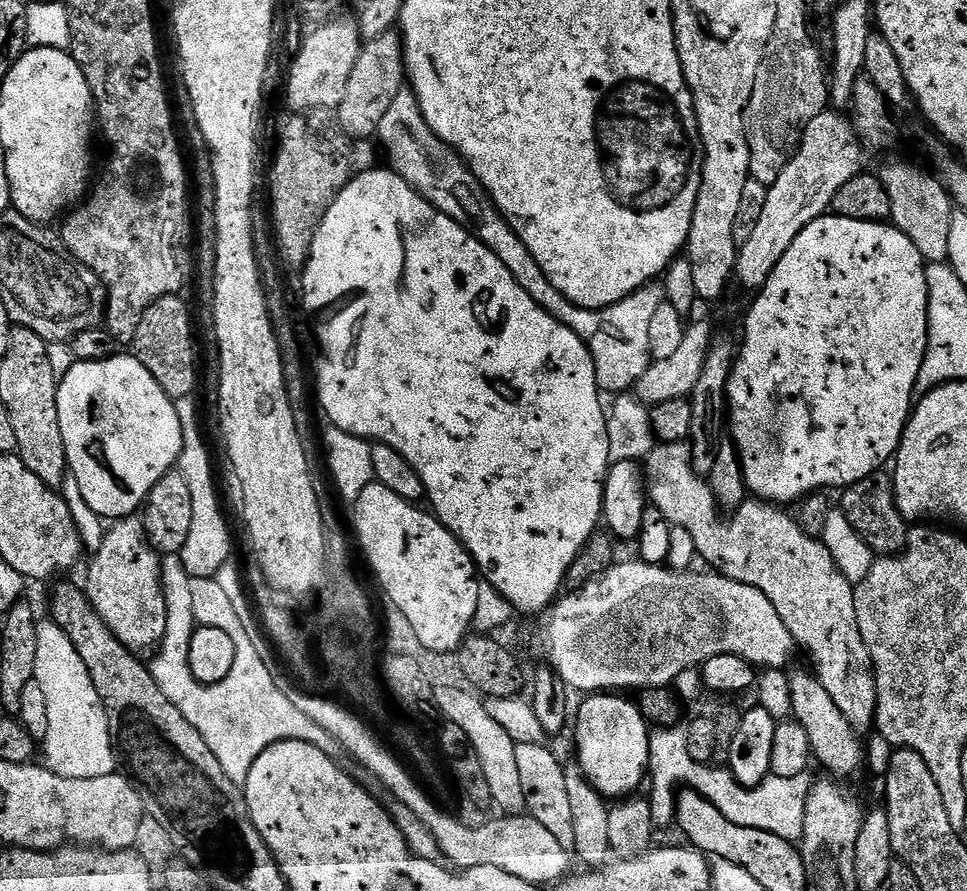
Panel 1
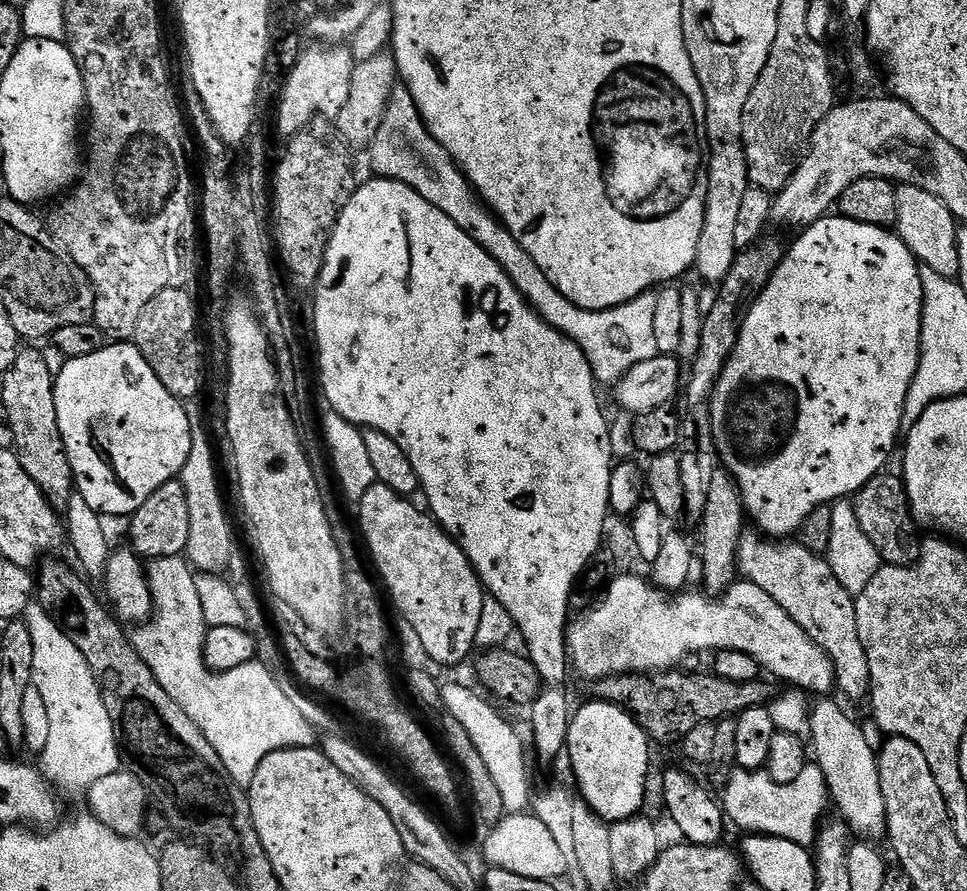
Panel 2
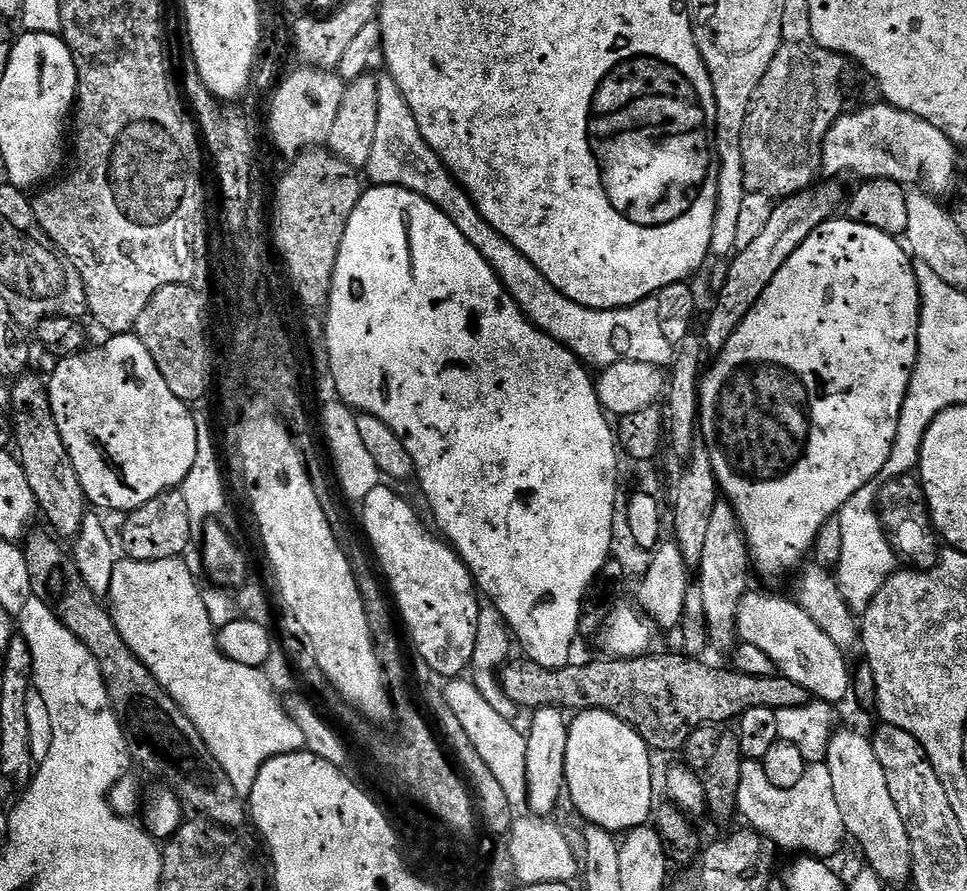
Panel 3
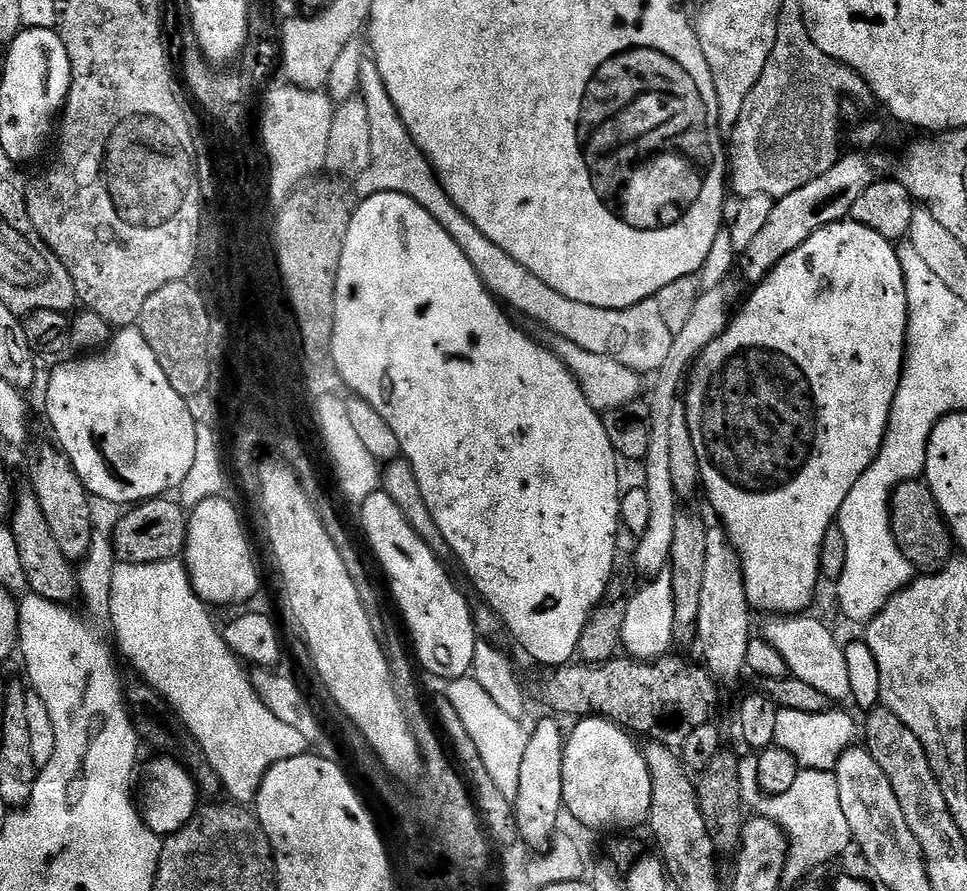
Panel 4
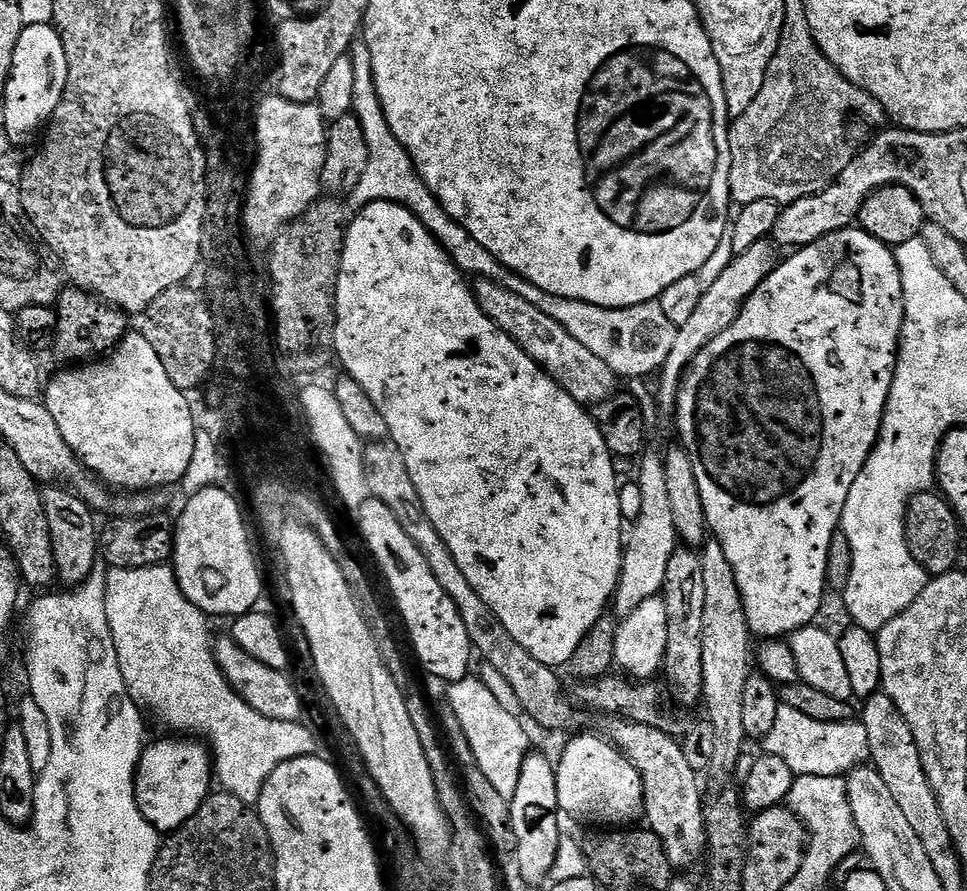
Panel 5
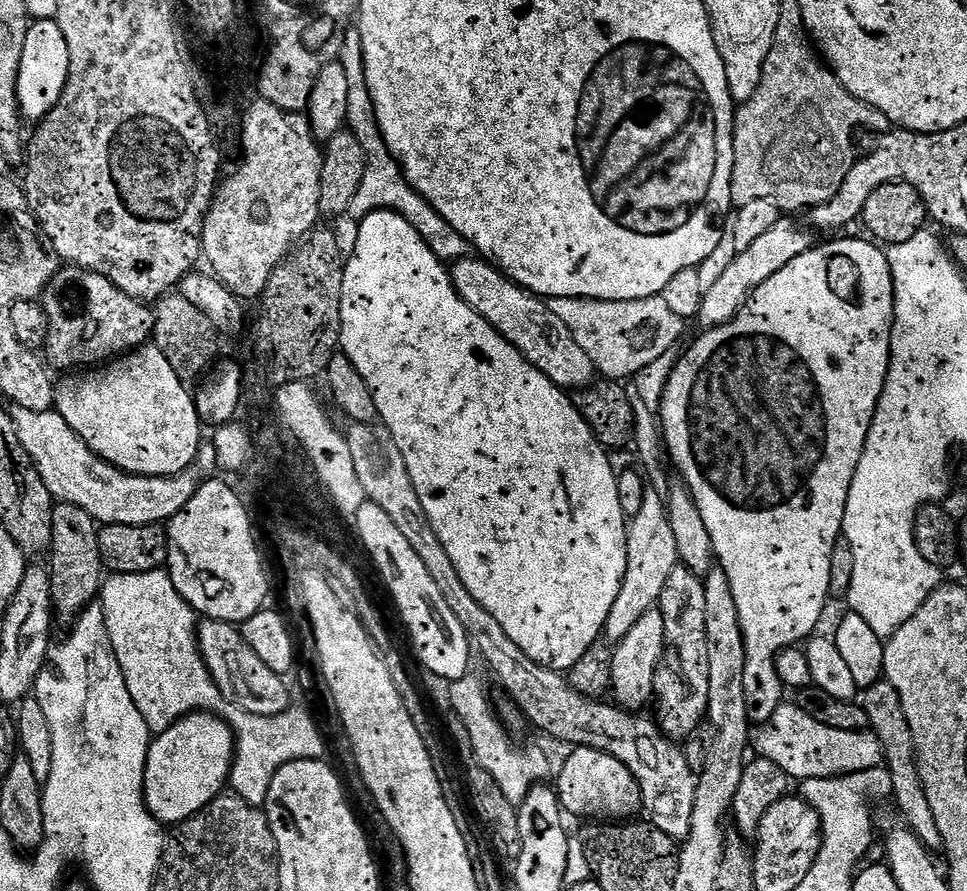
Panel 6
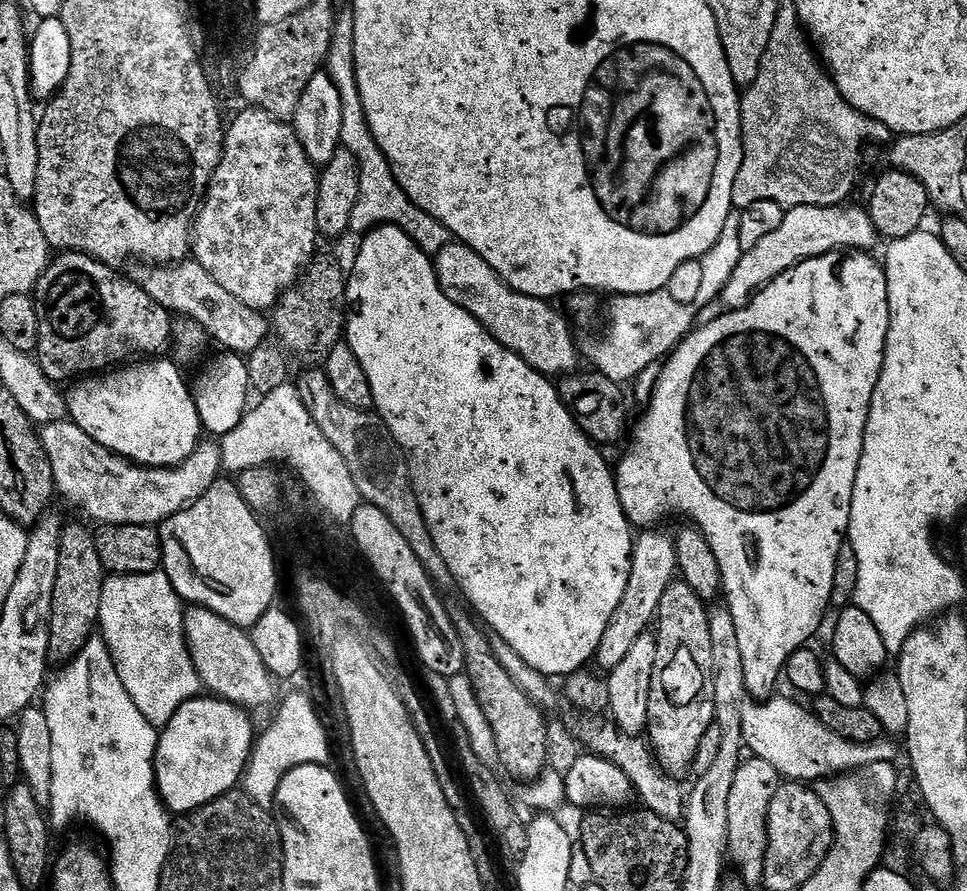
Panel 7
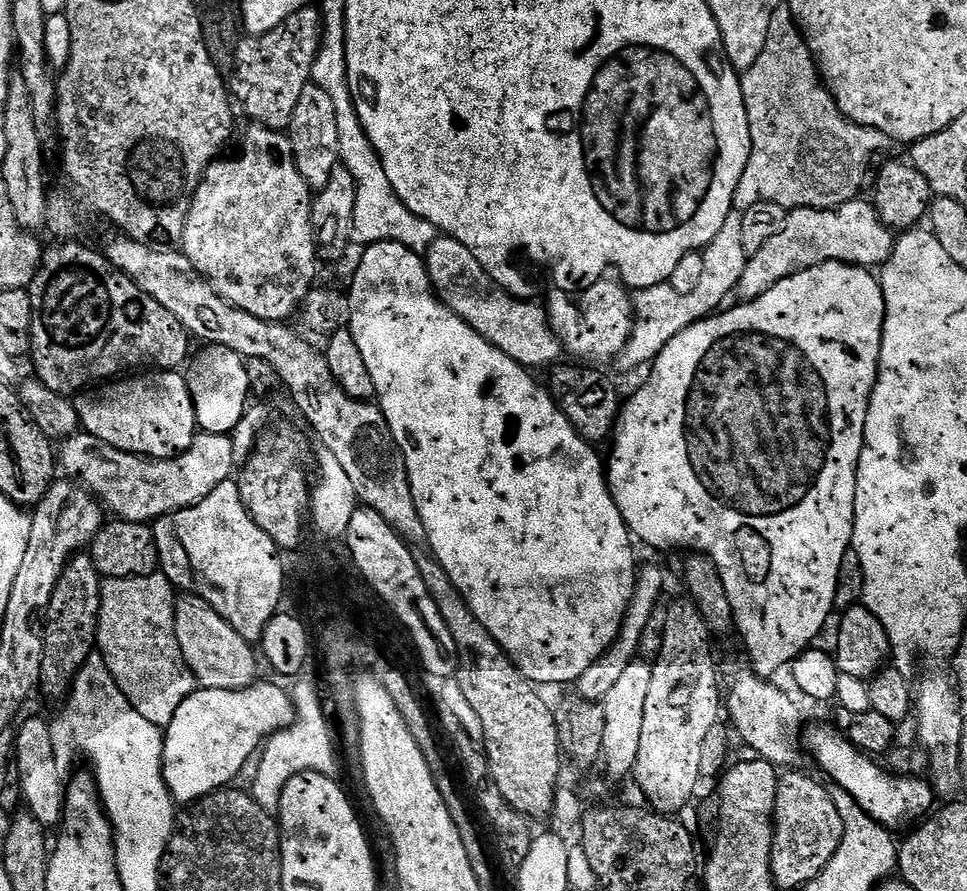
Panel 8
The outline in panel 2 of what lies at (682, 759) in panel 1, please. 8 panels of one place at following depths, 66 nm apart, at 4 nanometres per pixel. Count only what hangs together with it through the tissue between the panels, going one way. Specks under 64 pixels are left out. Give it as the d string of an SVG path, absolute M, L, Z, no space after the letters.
M810 762L789 784L774 782L764 770L736 770L732 774L732 781L724 788L724 800L722 796L722 807L731 823L733 820L748 834L777 836L795 844L815 845L825 819L824 811L830 808L826 778L817 764Z

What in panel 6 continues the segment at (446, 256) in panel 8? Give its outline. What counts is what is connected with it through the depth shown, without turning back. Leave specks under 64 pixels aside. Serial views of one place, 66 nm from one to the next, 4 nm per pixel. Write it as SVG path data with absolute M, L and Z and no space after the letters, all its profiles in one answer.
M472 259L455 261L450 268L452 285L470 310L482 314L482 318L486 318L486 322L490 322L490 326L494 326L494 330L498 330L498 334L510 342L510 346L520 351L530 366L546 374L546 378L550 378L550 382L558 387L583 390L597 379L598 373L594 362L590 362L590 354L586 354L586 350L574 342L574 334L566 330L562 318L558 318L558 314L554 314L554 310L550 310L541 297L518 287L487 260Z

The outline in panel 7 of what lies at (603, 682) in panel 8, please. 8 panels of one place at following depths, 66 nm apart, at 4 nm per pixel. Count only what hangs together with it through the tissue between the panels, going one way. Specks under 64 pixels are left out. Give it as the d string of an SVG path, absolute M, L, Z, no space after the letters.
M644 530L635 537L632 546L632 565L630 566L630 582L626 582L626 594L622 594L622 602L618 602L618 610L614 610L614 618L610 618L610 626L606 626L606 634L602 634L602 642L594 657L605 673L612 673L630 654L634 642L644 636L653 627L656 611L662 602L662 594L677 579L676 545L673 537L663 536L660 530Z

